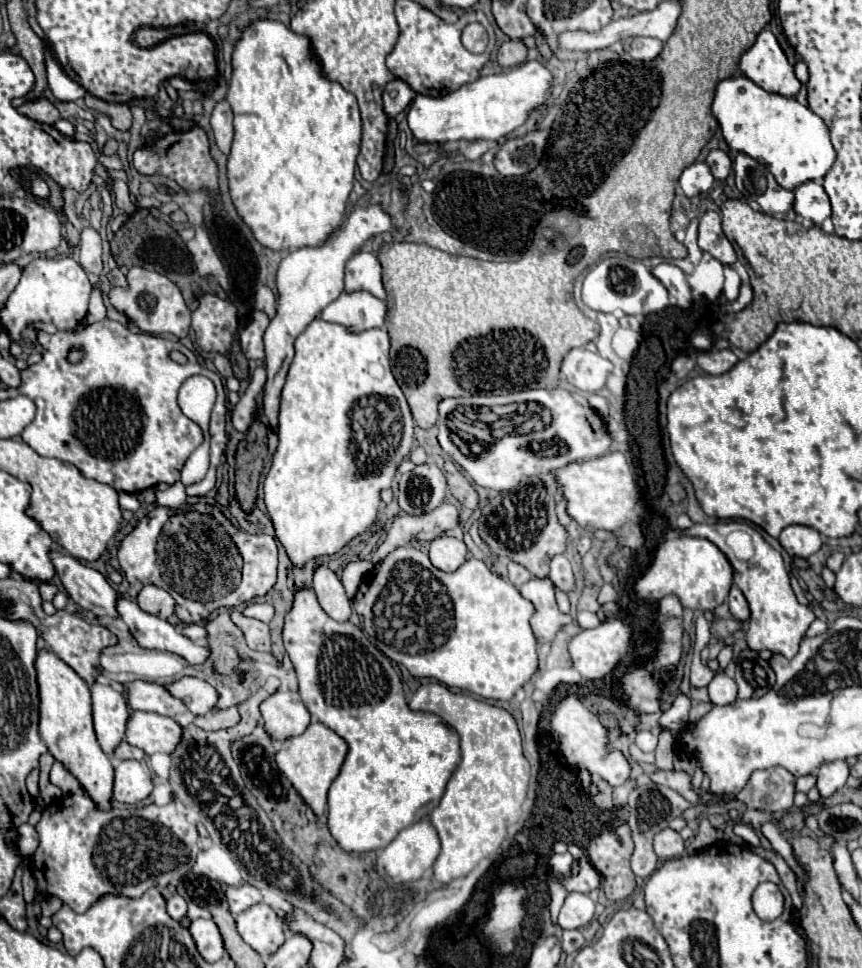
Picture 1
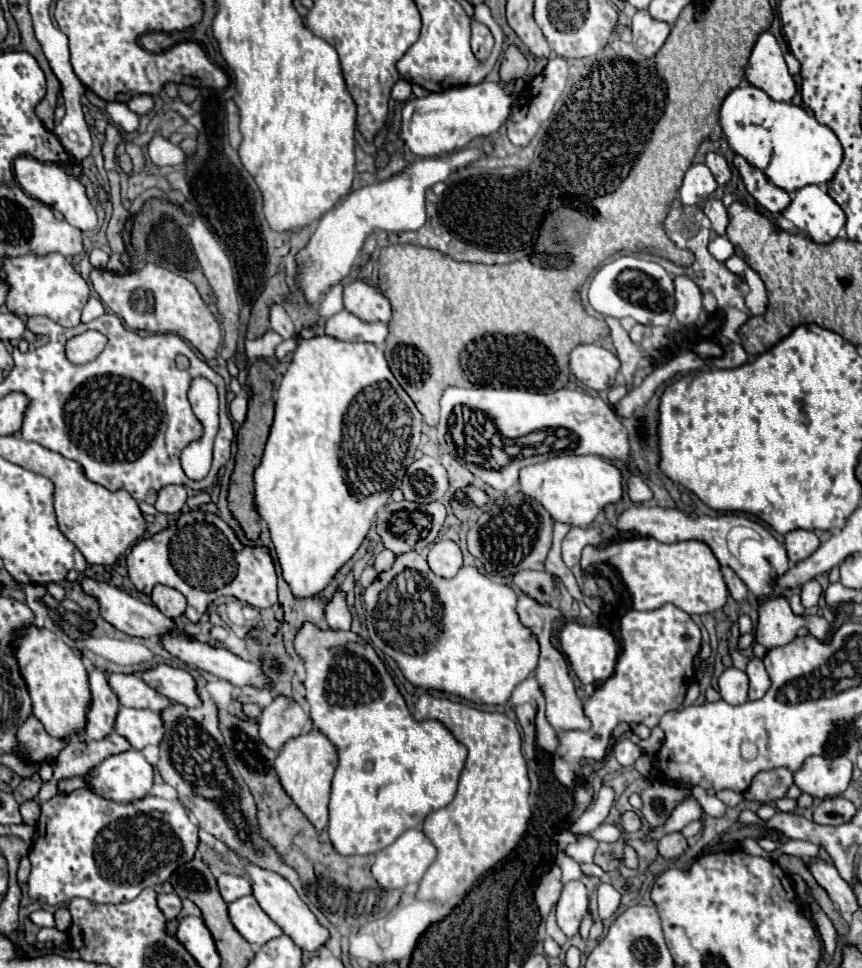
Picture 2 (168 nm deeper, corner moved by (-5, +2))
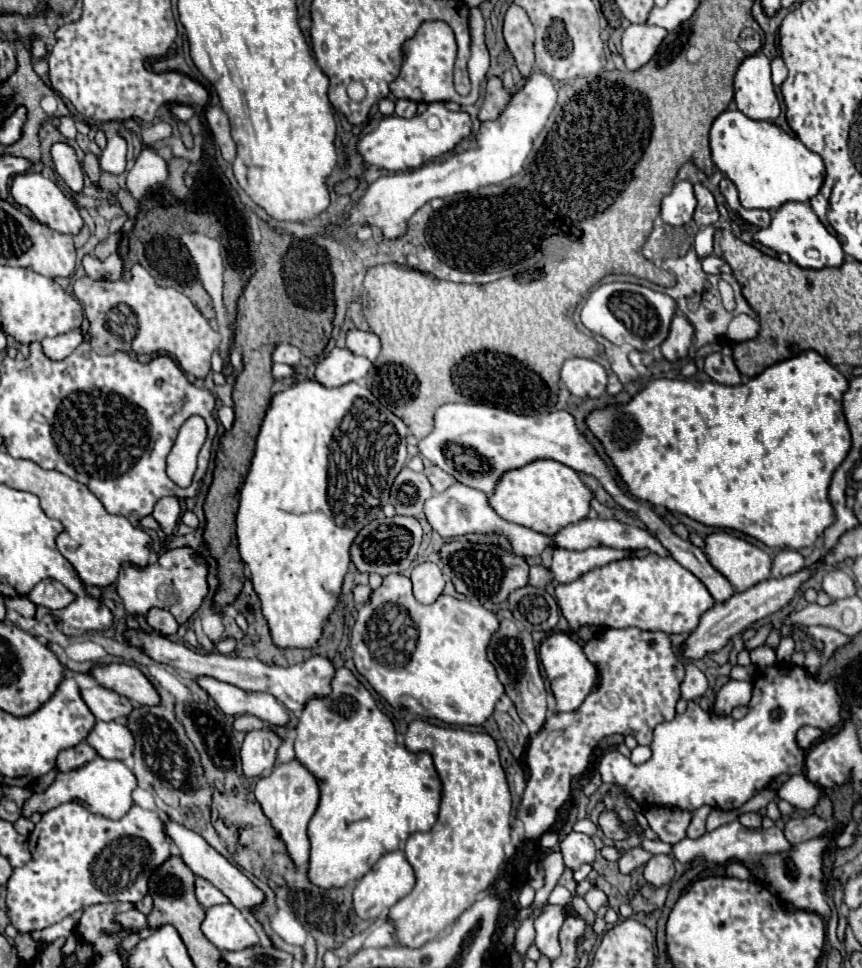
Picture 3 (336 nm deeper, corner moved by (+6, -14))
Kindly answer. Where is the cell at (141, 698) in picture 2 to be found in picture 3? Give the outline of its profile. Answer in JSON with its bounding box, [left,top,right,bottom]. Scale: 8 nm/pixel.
[82,686,134,720]

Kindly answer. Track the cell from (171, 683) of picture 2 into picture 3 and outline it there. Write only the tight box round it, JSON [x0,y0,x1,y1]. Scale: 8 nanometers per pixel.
[90,664,160,706]

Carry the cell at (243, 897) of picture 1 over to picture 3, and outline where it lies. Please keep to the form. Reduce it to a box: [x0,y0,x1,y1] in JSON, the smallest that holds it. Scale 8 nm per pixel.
[196,878,230,908]

